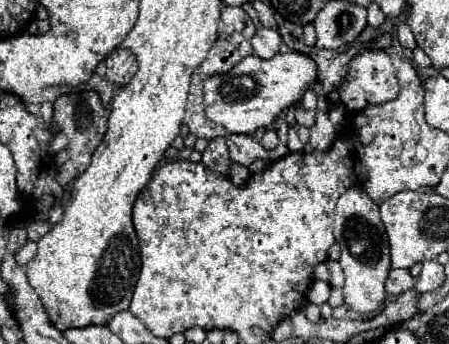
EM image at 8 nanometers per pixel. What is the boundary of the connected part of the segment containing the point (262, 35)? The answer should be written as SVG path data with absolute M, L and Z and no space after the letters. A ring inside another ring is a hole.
M257 28L257 34L253 38L253 50L261 58L271 58L281 48L281 36L275 28Z

